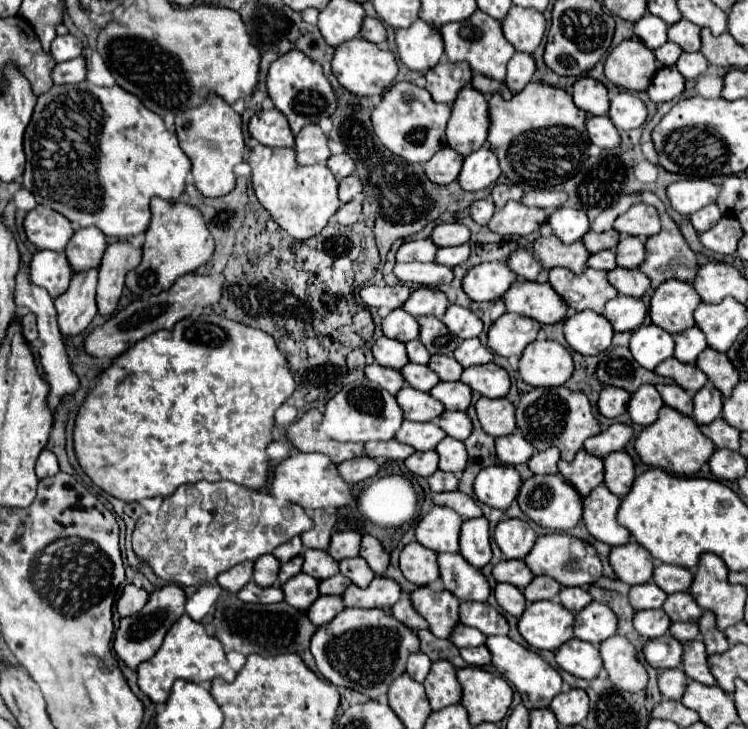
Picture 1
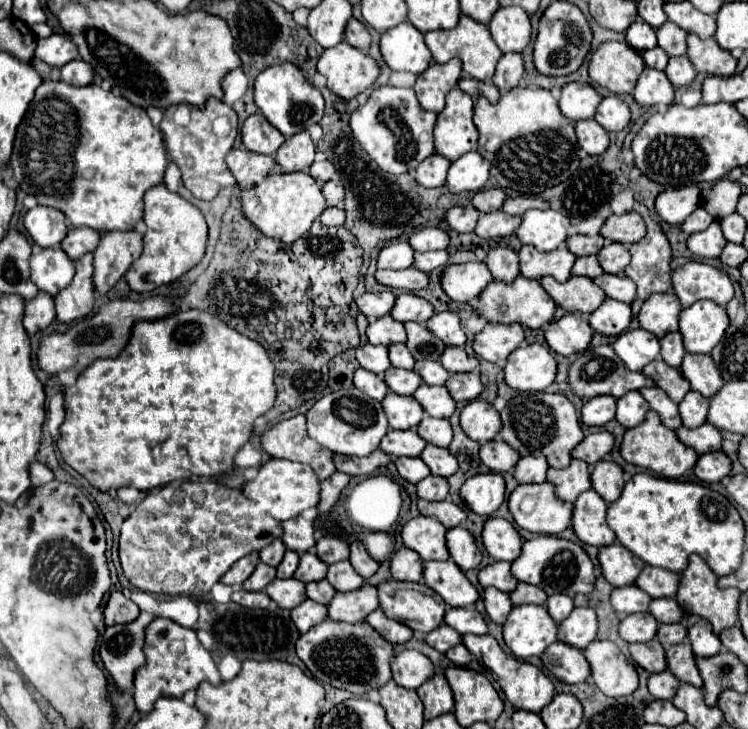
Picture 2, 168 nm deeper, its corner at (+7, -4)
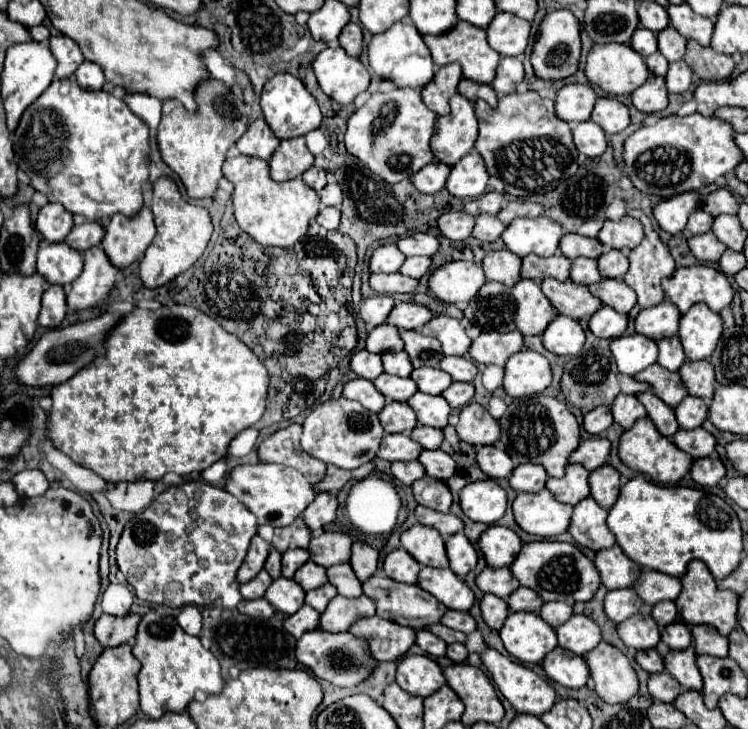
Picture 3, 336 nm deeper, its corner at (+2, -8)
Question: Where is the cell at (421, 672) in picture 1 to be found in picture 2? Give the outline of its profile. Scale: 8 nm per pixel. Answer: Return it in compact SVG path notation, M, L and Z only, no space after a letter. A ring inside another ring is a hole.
M404 649L392 661L392 677L400 687L418 689L432 675L434 675L432 661L414 649Z

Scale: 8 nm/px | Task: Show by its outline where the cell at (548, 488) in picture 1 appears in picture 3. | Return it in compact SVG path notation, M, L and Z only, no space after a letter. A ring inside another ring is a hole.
M547 489L541 493L517 493L513 501L517 525L537 537L557 537L567 531L573 507L559 503Z

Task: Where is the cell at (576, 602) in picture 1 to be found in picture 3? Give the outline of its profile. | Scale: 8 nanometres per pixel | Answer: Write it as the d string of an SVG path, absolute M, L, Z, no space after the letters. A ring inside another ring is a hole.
M551 601L551 603L545 603L545 605L541 607L541 617L543 617L553 629L557 629L561 623L565 623L571 615L573 615L571 607L569 607L567 603L563 603L563 601Z

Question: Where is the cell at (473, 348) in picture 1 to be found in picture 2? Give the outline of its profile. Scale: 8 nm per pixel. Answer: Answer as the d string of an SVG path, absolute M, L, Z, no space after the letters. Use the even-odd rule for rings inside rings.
M446 347L446 351L440 357L442 365L450 373L462 373L462 371L476 371L480 367L476 357L470 357L464 347Z

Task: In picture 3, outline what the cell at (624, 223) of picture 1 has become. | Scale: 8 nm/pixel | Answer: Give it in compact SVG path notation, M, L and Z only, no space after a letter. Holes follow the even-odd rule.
M625 215L619 221L605 221L597 239L605 247L613 249L635 249L643 239L643 227L637 219Z

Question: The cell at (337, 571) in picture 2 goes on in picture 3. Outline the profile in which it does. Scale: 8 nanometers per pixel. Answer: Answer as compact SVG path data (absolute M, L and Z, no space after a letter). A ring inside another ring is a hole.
M341 563L341 565L333 565L327 569L327 577L329 583L335 585L337 593L343 597L359 597L361 591L361 583L357 581L353 569L349 563Z

